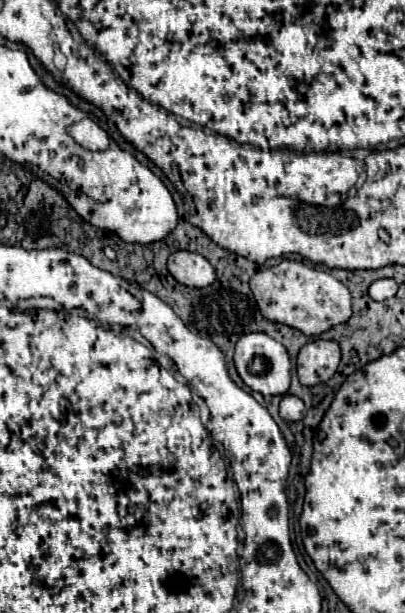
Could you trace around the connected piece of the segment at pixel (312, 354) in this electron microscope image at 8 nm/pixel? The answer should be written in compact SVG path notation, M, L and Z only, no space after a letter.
M313 341L299 351L297 375L303 387L327 383L341 361L341 351L335 341Z

